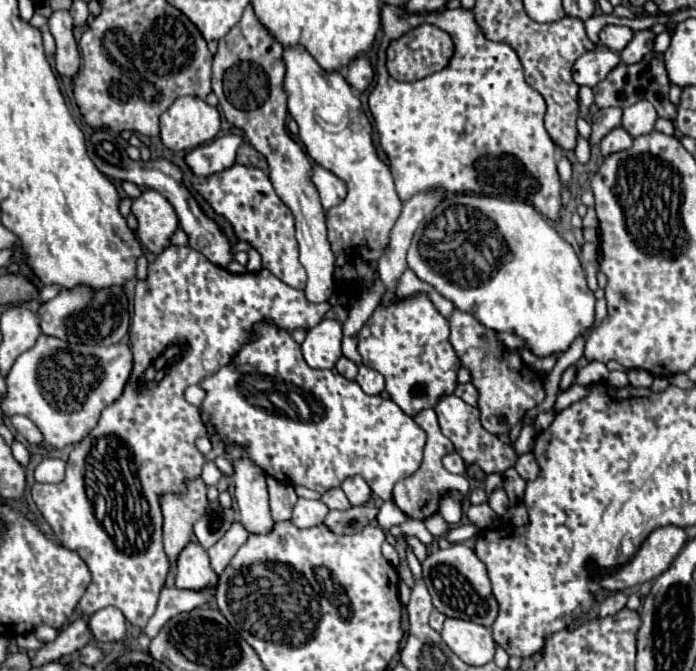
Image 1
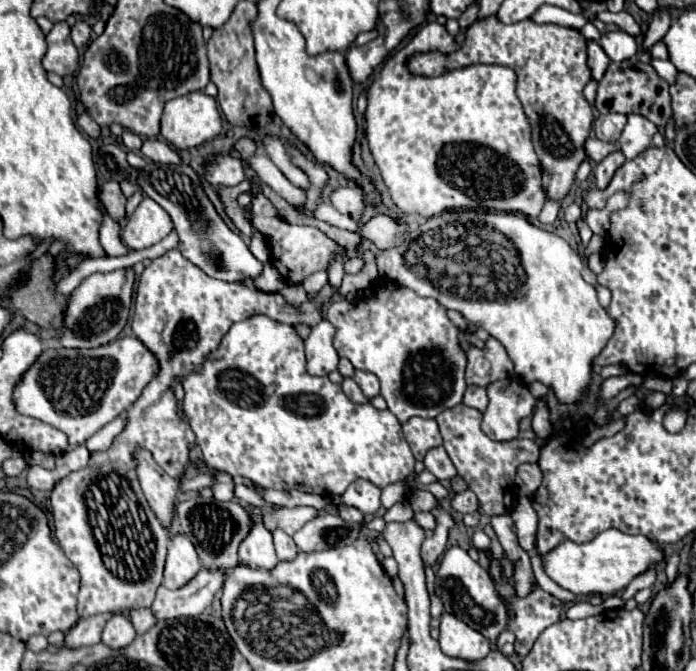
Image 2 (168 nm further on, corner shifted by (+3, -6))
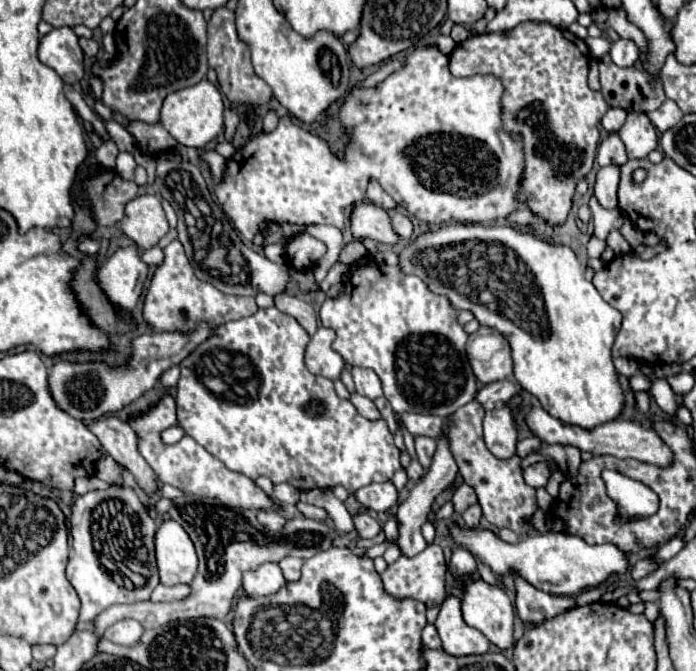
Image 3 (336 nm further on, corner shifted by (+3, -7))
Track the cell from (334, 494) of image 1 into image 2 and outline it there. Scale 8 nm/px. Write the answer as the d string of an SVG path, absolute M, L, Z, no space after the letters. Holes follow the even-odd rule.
M337 504L337 512L347 522L361 522L363 524L363 520L365 520L363 514L357 508L351 508L351 506L345 506L345 504Z

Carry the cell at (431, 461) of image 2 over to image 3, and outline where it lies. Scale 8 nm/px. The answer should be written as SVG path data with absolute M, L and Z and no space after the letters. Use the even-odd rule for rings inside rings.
M415 437L415 451L419 457L419 463L423 465L423 469L427 469L431 465L431 455L435 453L435 439L431 437Z

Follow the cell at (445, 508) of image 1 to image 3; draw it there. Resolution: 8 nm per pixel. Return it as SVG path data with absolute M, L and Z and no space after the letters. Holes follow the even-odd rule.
M427 545L427 549L423 549L421 553L407 557L401 555L395 563L391 563L385 571L383 571L383 587L385 591L395 597L395 599L415 599L419 603L423 603L425 607L435 607L441 605L445 601L445 557L439 545Z

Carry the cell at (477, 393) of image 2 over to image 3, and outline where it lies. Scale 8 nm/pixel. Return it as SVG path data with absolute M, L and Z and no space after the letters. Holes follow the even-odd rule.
M503 379L503 381L495 381L495 383L485 385L477 393L477 399L489 411L489 409L505 407L513 395L517 395L517 385L509 379Z

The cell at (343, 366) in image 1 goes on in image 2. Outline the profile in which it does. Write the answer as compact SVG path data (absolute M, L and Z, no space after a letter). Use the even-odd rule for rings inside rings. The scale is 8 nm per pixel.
M345 378L341 386L343 386L343 392L345 392L353 402L359 402L359 404L361 404L361 402L367 402L367 398L361 394L361 390L359 390L359 386L355 384L353 378Z

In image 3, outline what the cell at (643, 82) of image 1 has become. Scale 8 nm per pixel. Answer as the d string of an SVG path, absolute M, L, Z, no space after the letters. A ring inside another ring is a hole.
M609 53L599 59L601 73L601 93L607 99L609 107L621 107L625 111L647 113L657 109L665 101L665 93L661 91L661 81L647 79L647 73L641 67L617 67Z

